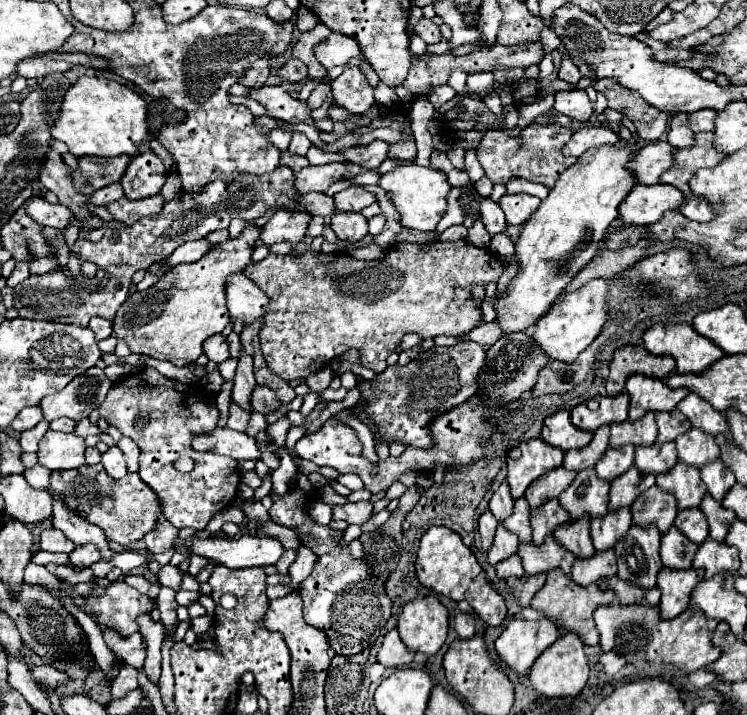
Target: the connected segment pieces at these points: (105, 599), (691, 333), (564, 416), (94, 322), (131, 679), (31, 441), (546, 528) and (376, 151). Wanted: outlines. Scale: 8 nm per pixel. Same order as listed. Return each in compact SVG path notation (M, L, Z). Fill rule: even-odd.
M61 582L61 588L59 588L59 590L53 590L53 588L49 588L49 586L45 586L45 590L47 590L51 596L55 596L57 600L61 600L63 594L71 596L71 598L73 598L73 604L79 606L85 614L89 614L89 616L97 622L97 626L99 626L101 630L107 630L107 628L109 628L109 630L115 630L115 632L119 632L123 638L127 638L127 636L139 632L139 624L135 622L137 616L149 614L149 612L157 606L153 598L149 598L149 596L141 594L139 590L131 588L127 582L111 582L111 584L107 586L105 594L101 594L101 596L89 594L87 598L77 596L77 594L73 592L73 588L71 588L67 582Z
M655 324L643 334L643 344L651 354L669 354L677 362L679 374L699 374L725 356L717 344L697 334L691 324Z
M561 410L561 412L545 418L541 436L551 446L557 446L561 450L573 450L573 448L579 448L579 446L587 446L587 442L591 442L593 434L575 428L571 424L569 412Z
M91 318L89 328L95 332L95 340L103 340L111 336L111 322L107 322L105 318Z
M123 665L117 678L111 681L111 695L113 698L123 698L127 692L137 687L139 685L136 670L129 665Z
M41 420L35 428L23 432L21 438L19 438L21 448L23 448L25 452L37 452L37 444L39 444L39 440L45 436L47 430L49 430L49 422L43 422L43 420Z
M547 500L541 506L531 510L531 526L533 526L533 542L541 544L547 534L551 534L559 524L569 522L571 516L561 508L559 500Z
M375 140L368 145L357 145L342 150L342 154L350 163L358 164L367 169L376 169L387 156L389 144Z

